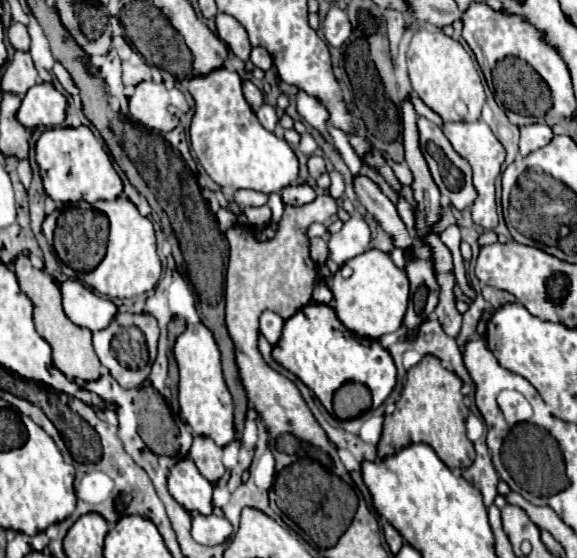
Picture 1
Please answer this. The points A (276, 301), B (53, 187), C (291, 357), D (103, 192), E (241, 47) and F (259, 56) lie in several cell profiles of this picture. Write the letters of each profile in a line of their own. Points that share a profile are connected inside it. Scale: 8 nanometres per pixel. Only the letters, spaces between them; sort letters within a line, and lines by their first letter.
A
B D
C
E
F

